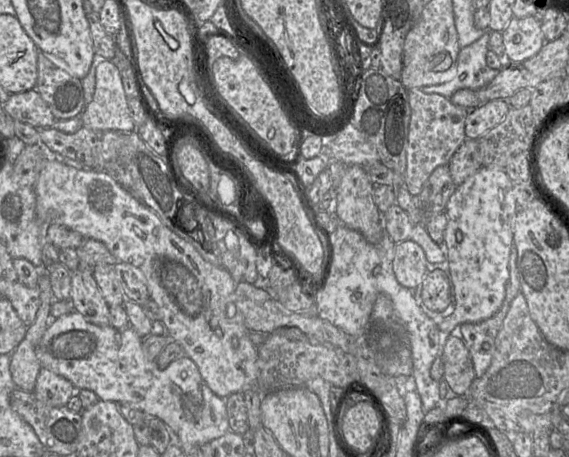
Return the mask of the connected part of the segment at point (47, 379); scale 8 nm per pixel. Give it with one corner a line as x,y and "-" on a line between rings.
44,367
39,372
34,388
40,400
54,407
66,406
77,390
69,380

